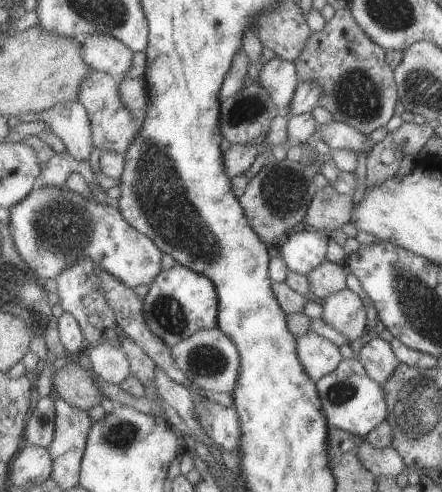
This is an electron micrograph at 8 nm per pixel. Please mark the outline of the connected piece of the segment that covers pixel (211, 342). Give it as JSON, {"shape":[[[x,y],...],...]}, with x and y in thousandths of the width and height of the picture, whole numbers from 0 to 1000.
{"shape":[[[491,665],[475,671],[450,671],[430,687],[398,697],[389,707],[389,724],[425,770],[450,789],[475,797],[525,801],[541,766],[545,724],[538,705],[518,683]]]}

